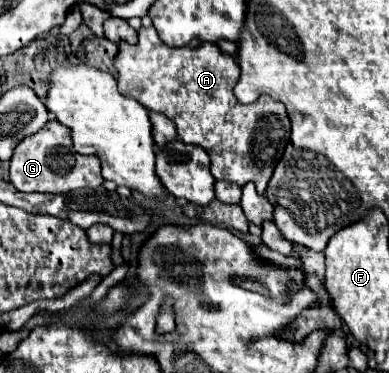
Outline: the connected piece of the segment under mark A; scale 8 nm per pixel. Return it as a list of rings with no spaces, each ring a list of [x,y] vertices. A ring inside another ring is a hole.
[[[151,26],[139,30],[139,42],[135,46],[127,42],[119,44],[119,52],[113,60],[113,66],[119,74],[119,92],[129,98],[135,98],[147,110],[161,112],[167,118],[171,118],[177,126],[179,138],[185,144],[197,144],[211,156],[211,174],[217,180],[227,180],[239,186],[253,182],[257,186],[257,192],[265,194],[265,188],[279,162],[279,154],[283,156],[283,150],[289,142],[291,122],[287,118],[285,106],[281,102],[271,100],[269,96],[261,96],[255,104],[241,104],[237,100],[233,94],[233,86],[239,79],[240,67],[233,56],[221,52],[221,48],[211,42],[191,42],[191,46],[171,48],[165,42],[161,42],[155,28]]]

